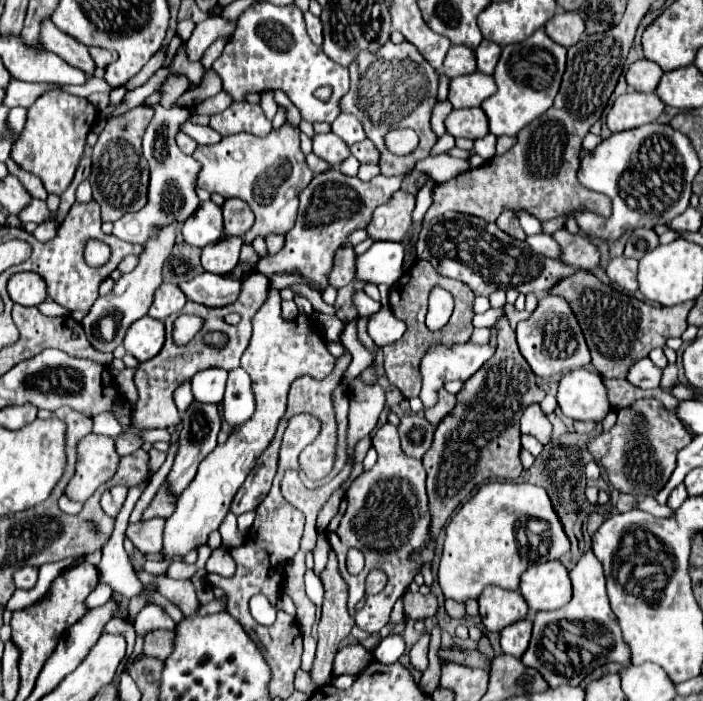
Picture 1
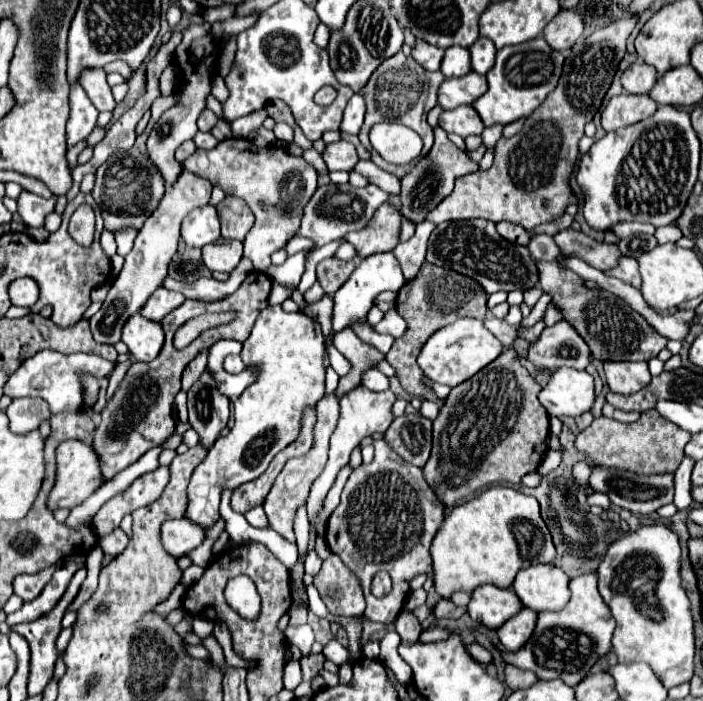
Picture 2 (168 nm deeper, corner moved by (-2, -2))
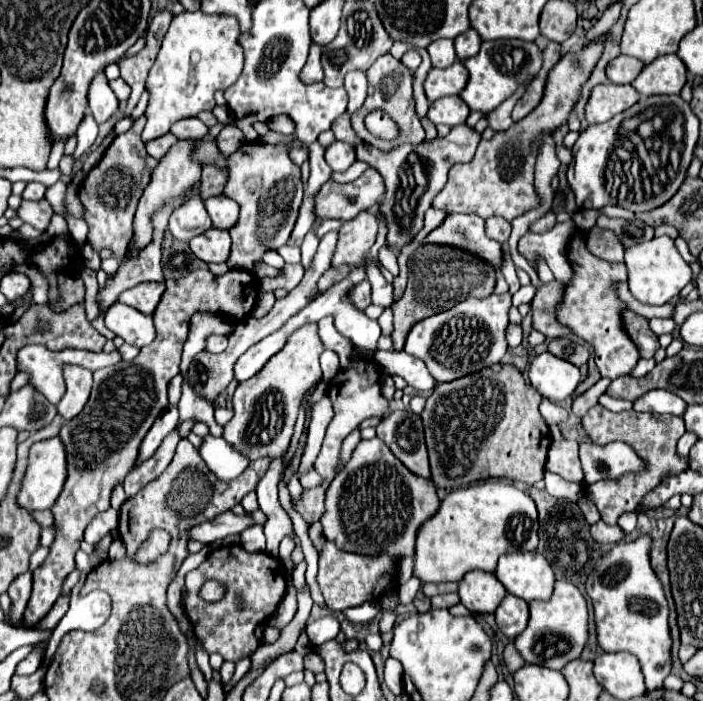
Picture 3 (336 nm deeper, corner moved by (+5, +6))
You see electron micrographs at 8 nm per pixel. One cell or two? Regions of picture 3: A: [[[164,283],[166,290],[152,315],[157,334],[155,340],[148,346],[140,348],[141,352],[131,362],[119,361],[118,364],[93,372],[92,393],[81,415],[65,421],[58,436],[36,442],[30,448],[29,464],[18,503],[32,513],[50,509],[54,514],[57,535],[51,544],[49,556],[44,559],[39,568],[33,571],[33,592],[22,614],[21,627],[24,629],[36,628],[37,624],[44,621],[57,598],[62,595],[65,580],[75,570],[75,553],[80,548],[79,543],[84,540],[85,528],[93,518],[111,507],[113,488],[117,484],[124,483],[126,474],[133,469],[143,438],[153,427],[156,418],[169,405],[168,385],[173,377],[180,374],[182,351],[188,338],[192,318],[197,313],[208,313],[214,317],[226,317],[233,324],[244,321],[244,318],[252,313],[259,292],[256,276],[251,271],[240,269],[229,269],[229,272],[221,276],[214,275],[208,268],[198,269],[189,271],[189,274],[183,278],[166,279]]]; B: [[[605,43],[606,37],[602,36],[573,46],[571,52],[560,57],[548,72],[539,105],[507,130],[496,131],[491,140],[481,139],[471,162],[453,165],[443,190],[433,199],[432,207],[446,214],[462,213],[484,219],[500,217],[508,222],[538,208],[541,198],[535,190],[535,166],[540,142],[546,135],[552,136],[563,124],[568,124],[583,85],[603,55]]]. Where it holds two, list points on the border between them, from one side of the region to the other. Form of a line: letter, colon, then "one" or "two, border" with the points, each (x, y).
A: two, border (58, 435), (63, 442), (67, 454), (67, 472), (63, 488), (53, 505), (49, 508)
B: one

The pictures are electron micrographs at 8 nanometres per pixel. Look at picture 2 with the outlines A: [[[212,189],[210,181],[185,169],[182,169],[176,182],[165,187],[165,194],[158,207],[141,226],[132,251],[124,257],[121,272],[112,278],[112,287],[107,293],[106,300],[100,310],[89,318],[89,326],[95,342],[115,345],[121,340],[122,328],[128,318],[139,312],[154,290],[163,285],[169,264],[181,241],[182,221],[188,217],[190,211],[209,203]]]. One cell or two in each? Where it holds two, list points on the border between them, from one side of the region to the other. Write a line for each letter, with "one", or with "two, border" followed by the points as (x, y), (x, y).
A: one

